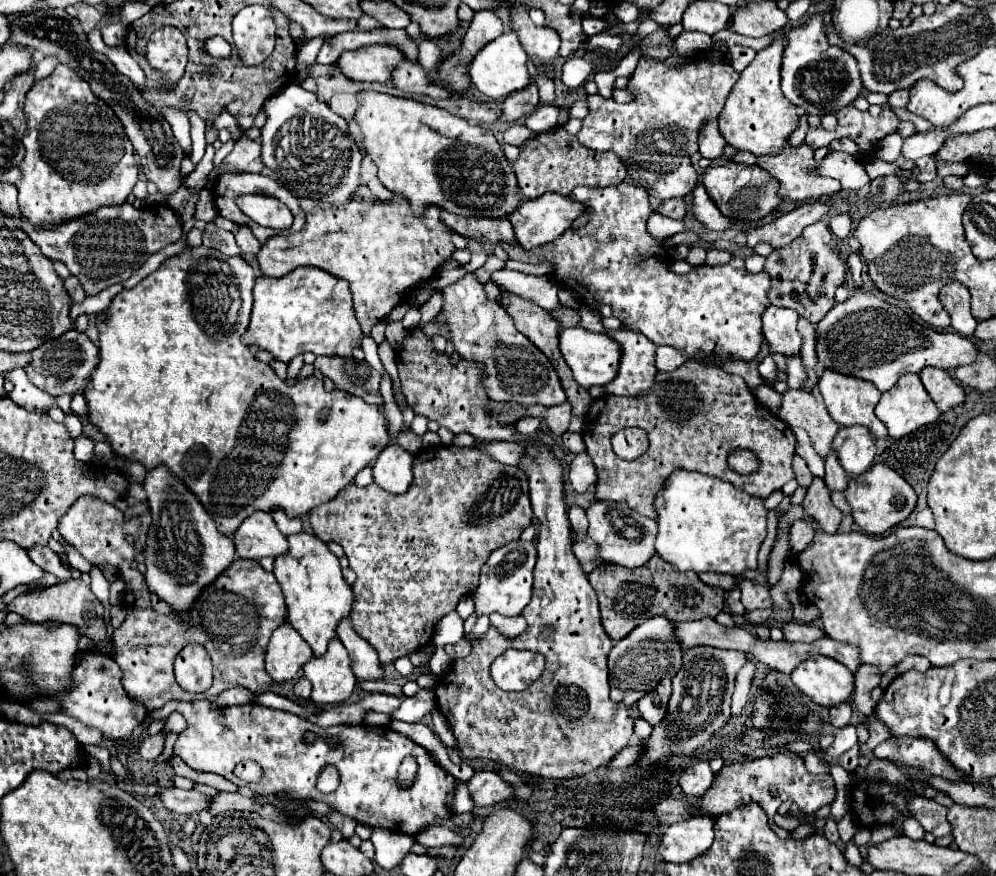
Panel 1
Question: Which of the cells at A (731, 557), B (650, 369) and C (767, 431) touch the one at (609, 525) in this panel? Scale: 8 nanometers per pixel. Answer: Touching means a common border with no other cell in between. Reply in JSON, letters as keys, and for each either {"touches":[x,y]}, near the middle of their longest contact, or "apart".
{"A":{"touches":[656,535]},"B":"apart","C":{"touches":[628,506]}}

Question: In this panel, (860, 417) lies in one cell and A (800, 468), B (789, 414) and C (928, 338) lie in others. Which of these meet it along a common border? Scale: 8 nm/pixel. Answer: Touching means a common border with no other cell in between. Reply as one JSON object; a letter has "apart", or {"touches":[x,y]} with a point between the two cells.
{"A":"apart","B":{"touches":[827,410]},"C":{"touches":[855,377]}}

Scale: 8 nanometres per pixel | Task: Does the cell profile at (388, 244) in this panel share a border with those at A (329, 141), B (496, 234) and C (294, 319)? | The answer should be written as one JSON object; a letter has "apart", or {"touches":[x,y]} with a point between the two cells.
{"A":{"touches":[343,205]},"B":{"touches":[442,221]},"C":{"touches":[333,275]}}

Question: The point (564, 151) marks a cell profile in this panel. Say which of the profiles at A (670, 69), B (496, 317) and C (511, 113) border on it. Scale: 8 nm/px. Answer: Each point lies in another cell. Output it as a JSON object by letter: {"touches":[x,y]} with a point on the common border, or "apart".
{"A":{"touches":[603,152]},"B":"apart","C":"apart"}

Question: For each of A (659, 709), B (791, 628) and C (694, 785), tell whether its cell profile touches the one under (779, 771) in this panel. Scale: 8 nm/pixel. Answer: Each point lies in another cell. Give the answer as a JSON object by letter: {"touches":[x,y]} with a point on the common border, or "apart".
{"A":"apart","B":"apart","C":{"touches":[709,786]}}

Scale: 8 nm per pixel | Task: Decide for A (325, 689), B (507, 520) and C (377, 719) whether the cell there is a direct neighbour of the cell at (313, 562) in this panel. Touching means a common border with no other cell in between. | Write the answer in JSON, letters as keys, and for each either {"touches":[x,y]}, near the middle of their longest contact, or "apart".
{"A":{"touches":[326,647]},"B":{"touches":[353,599]},"C":"apart"}

